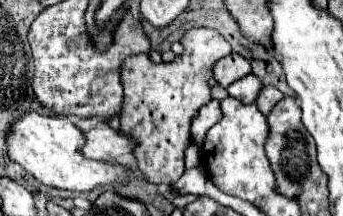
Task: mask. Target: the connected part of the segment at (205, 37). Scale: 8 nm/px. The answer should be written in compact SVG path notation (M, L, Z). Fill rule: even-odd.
M190 30L184 40L184 54L170 64L154 64L148 54L130 56L122 66L124 104L120 112L120 130L138 142L134 156L136 168L148 182L176 182L184 172L184 150L190 144L190 126L194 114L212 100L210 80L214 62L230 54L230 44L216 30Z

